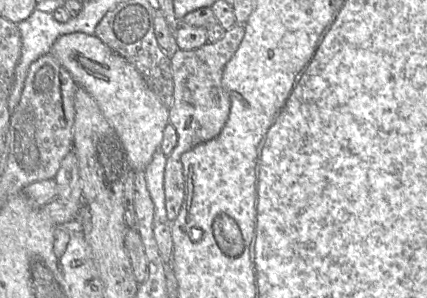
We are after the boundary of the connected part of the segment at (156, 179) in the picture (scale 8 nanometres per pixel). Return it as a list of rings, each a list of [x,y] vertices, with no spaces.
[[[158,149],[154,152],[151,162],[145,169],[147,189],[154,204],[154,224],[156,221],[167,221],[165,194],[164,194],[164,171],[167,156]]]

